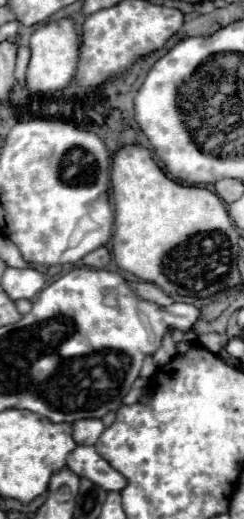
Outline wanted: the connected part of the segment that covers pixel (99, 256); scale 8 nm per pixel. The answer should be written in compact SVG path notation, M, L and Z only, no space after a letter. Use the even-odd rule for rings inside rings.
M105 246L83 256L83 264L89 266L89 268L105 268L109 264L109 260L111 260L111 256L109 256L109 250Z

